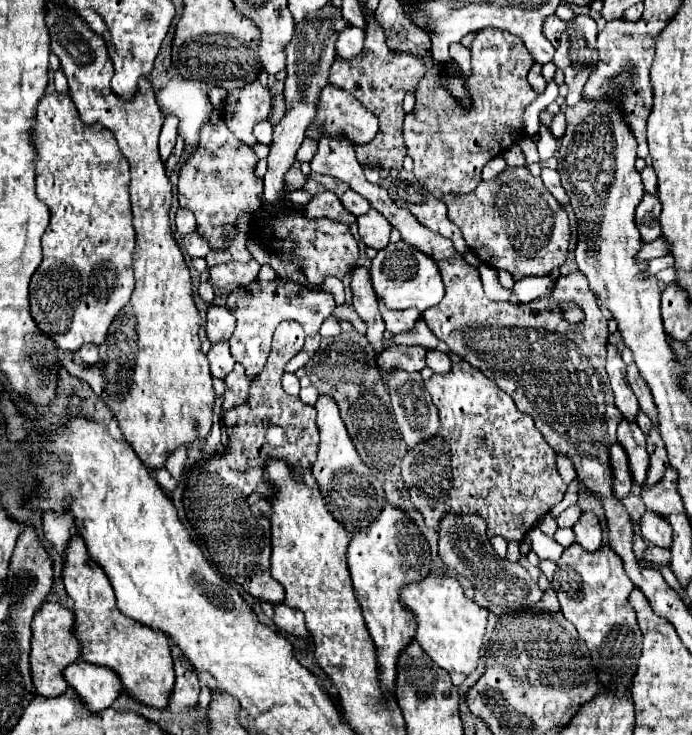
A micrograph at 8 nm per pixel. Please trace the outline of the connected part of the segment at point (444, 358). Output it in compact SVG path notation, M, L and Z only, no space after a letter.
M429 350L427 352L427 366L433 370L433 372L449 372L451 368L451 360L445 352L439 352L439 350Z

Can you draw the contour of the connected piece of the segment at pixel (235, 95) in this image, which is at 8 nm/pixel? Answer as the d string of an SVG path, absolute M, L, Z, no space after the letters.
M259 82L245 84L243 88L235 88L227 96L225 104L225 124L227 128L247 146L257 144L253 134L255 124L267 120L271 112L271 96L269 90Z

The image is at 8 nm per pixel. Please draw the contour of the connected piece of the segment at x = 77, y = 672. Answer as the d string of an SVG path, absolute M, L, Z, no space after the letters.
M77 660L63 672L69 686L73 686L79 698L91 712L101 712L109 708L121 694L121 680L117 672L109 668Z

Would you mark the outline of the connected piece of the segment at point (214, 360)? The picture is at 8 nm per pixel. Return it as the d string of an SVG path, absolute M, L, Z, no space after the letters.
M225 340L225 342L219 342L219 344L213 344L213 348L211 348L211 352L207 354L207 358L209 358L209 366L211 366L211 374L215 376L215 378L225 378L231 370L233 370L233 364L235 364L235 360L233 360L233 356L231 356L231 352L229 352L229 342Z

